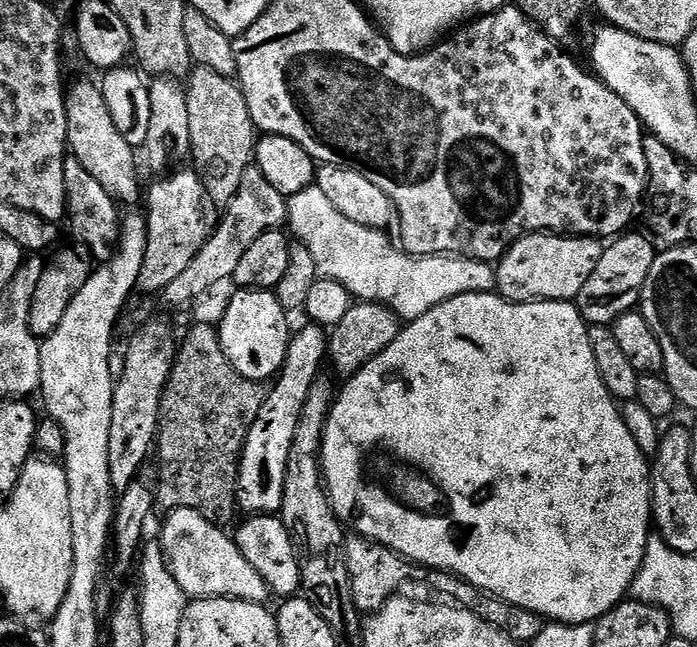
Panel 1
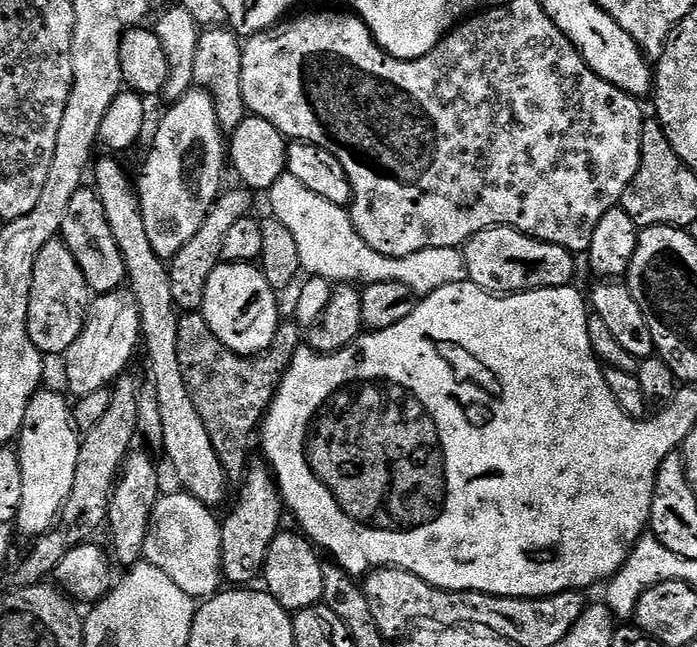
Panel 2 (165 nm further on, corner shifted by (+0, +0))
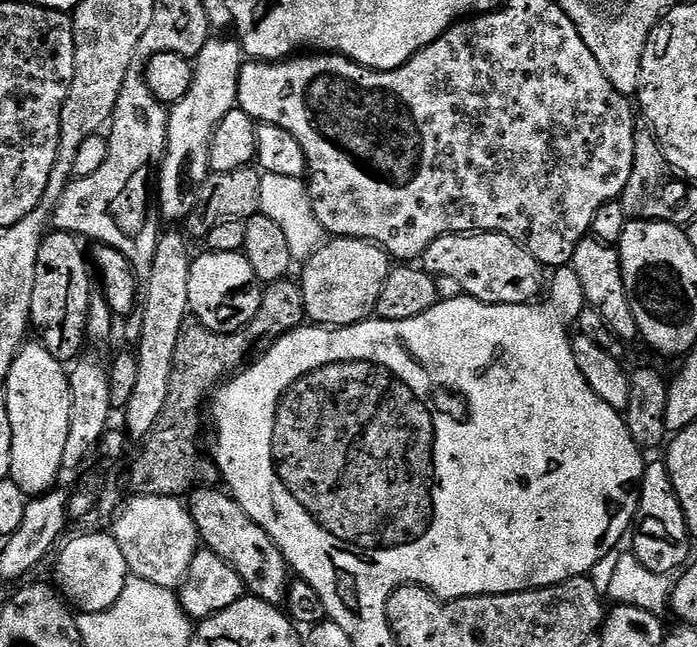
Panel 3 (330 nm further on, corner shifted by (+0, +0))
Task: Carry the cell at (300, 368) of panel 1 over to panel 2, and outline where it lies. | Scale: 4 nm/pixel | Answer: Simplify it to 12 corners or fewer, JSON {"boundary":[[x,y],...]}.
{"boundary":[[256,476],[220,526],[220,567],[248,586],[281,531],[282,497]]}

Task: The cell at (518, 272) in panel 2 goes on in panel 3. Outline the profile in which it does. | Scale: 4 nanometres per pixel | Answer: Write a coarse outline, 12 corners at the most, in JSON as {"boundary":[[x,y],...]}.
{"boundary":[[502,232],[439,236],[422,267],[483,304],[530,304],[544,265]]}

